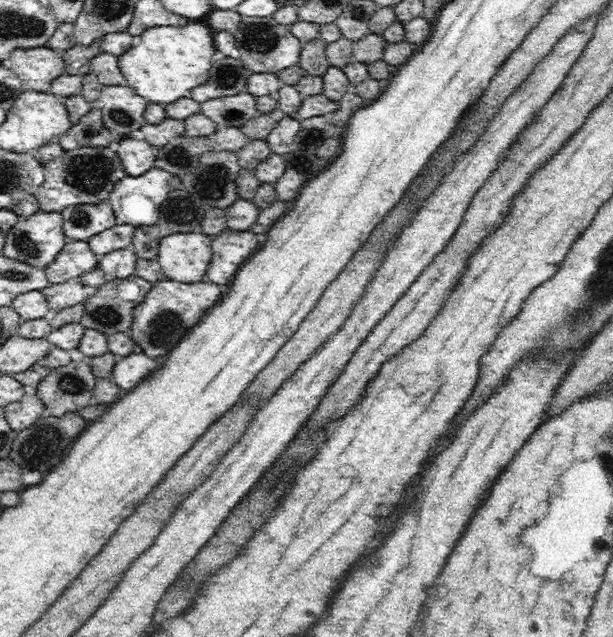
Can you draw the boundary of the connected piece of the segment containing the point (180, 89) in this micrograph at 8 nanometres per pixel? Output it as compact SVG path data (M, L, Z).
M204 24L188 26L154 26L147 28L140 35L140 44L131 46L118 57L118 67L126 84L130 84L136 94L148 102L170 104L208 80L214 54L214 38L210 28Z

